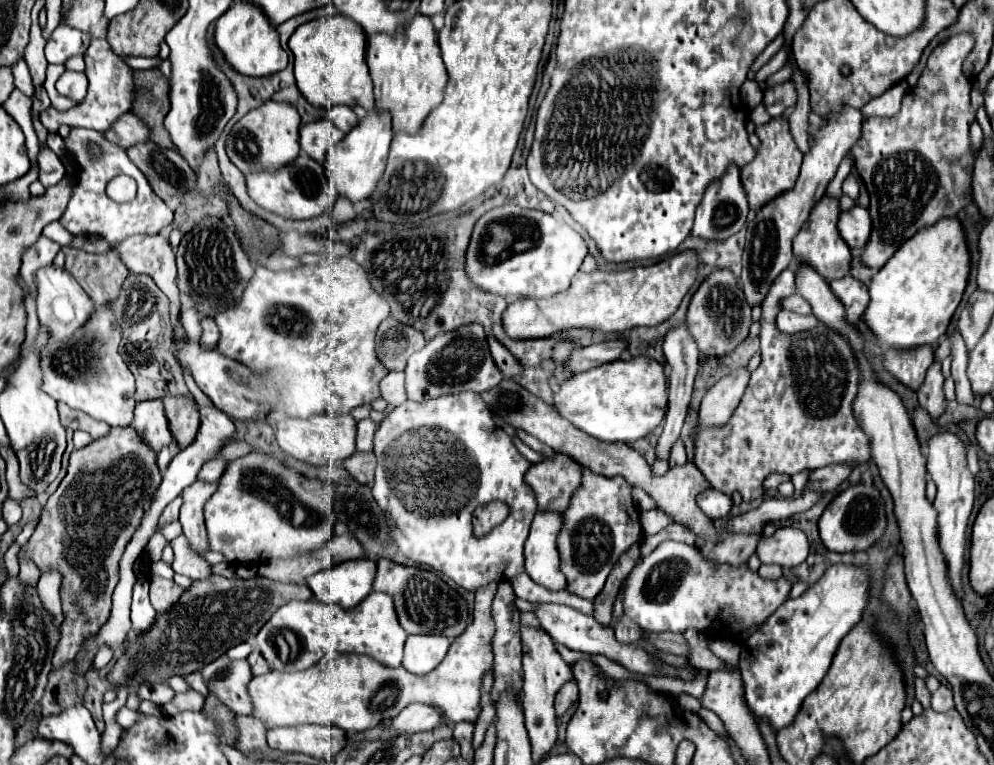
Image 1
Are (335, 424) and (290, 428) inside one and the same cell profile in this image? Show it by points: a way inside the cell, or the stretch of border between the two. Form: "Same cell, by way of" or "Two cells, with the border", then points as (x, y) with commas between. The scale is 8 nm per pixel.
Same cell, by way of (312, 427)

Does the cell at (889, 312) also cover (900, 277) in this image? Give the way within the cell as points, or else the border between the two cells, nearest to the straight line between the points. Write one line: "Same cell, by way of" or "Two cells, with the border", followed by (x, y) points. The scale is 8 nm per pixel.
Same cell, by way of (886, 310)

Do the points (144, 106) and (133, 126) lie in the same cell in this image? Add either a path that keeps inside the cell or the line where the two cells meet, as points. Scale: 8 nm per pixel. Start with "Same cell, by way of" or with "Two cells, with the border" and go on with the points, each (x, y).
Two cells, with the border (131, 111), (135, 115), (137, 115), (139, 119), (142, 119), (142, 122), (145, 122), (146, 126), (149, 126), (150, 140)

